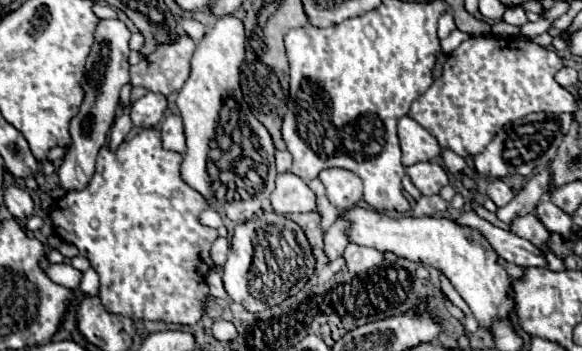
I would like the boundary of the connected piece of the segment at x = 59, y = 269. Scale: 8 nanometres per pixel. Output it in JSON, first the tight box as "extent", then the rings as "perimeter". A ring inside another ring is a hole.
{"extent":[41,259,83,289],"perimeter":[[[43,259],[41,265],[43,265],[43,269],[47,271],[47,275],[49,275],[55,283],[59,283],[59,285],[63,285],[63,287],[69,287],[69,289],[77,289],[77,287],[79,287],[79,281],[81,281],[83,273],[77,271],[77,269],[73,269],[71,265],[65,265],[65,263],[53,265],[53,263],[49,263],[49,259]]]}

